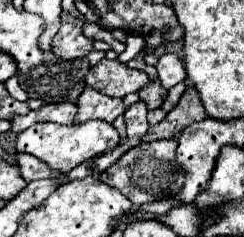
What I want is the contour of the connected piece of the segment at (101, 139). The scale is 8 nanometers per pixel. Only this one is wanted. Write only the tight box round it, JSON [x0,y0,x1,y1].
[16,120,120,172]

